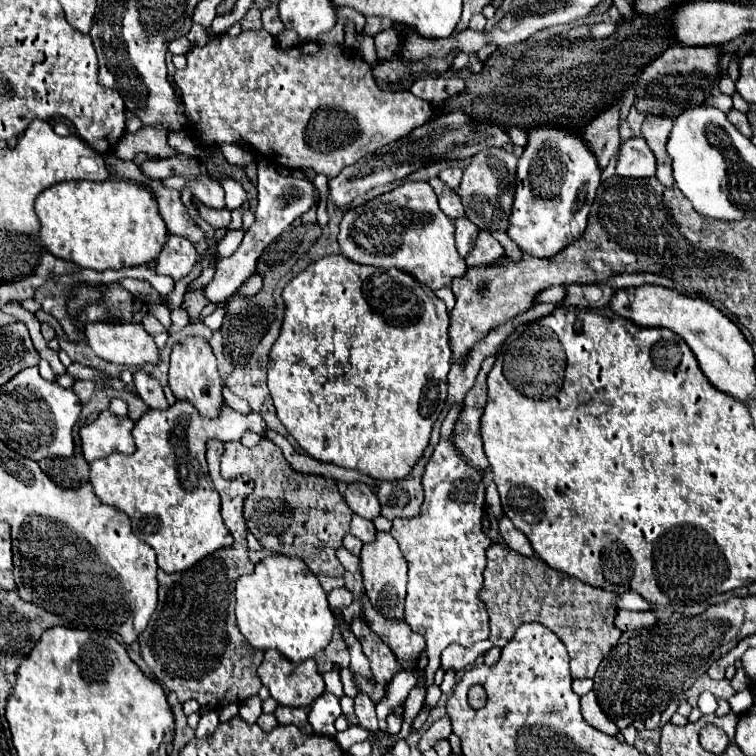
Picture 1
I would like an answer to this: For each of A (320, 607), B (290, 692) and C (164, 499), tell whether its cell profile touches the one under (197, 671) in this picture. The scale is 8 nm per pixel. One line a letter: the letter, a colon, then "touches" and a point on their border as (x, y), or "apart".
A: touches (236, 620)
B: touches (257, 670)
C: touches (220, 512)

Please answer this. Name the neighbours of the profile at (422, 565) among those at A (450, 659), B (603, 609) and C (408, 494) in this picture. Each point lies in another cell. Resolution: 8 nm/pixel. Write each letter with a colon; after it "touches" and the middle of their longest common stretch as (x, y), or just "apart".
A: touches (458, 643)
B: touches (480, 590)
C: touches (420, 506)

